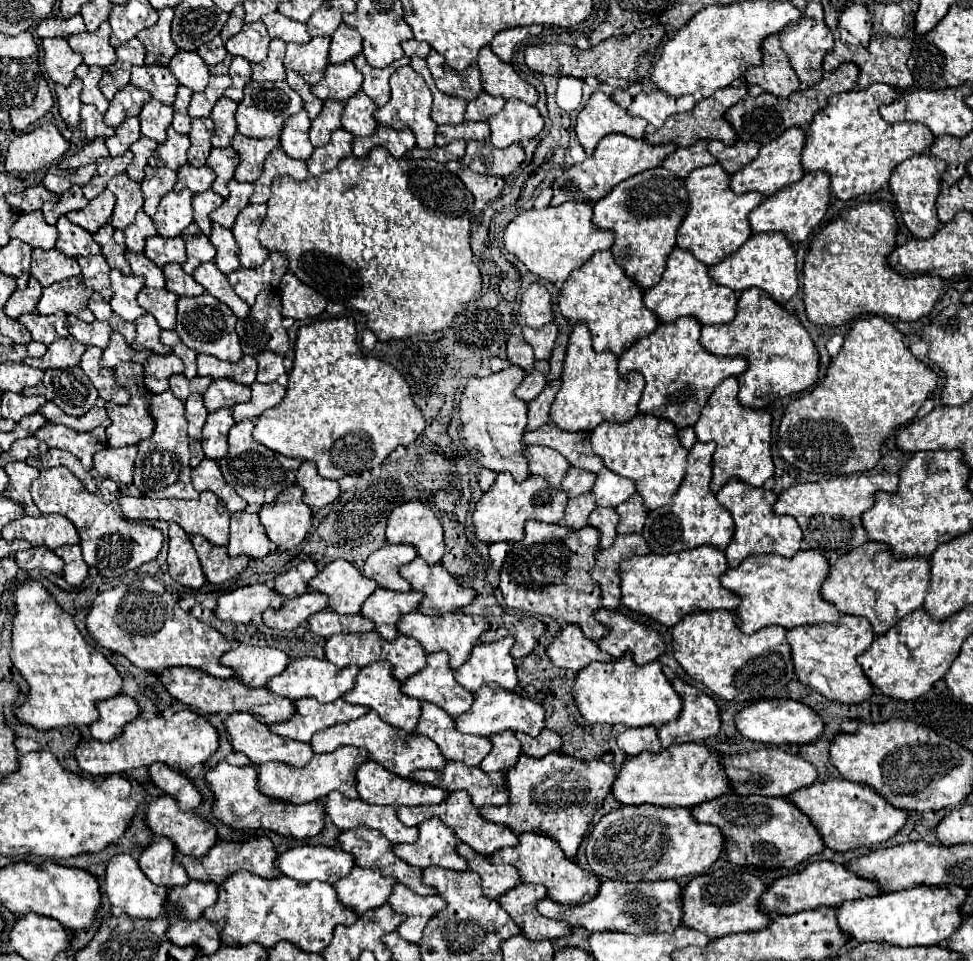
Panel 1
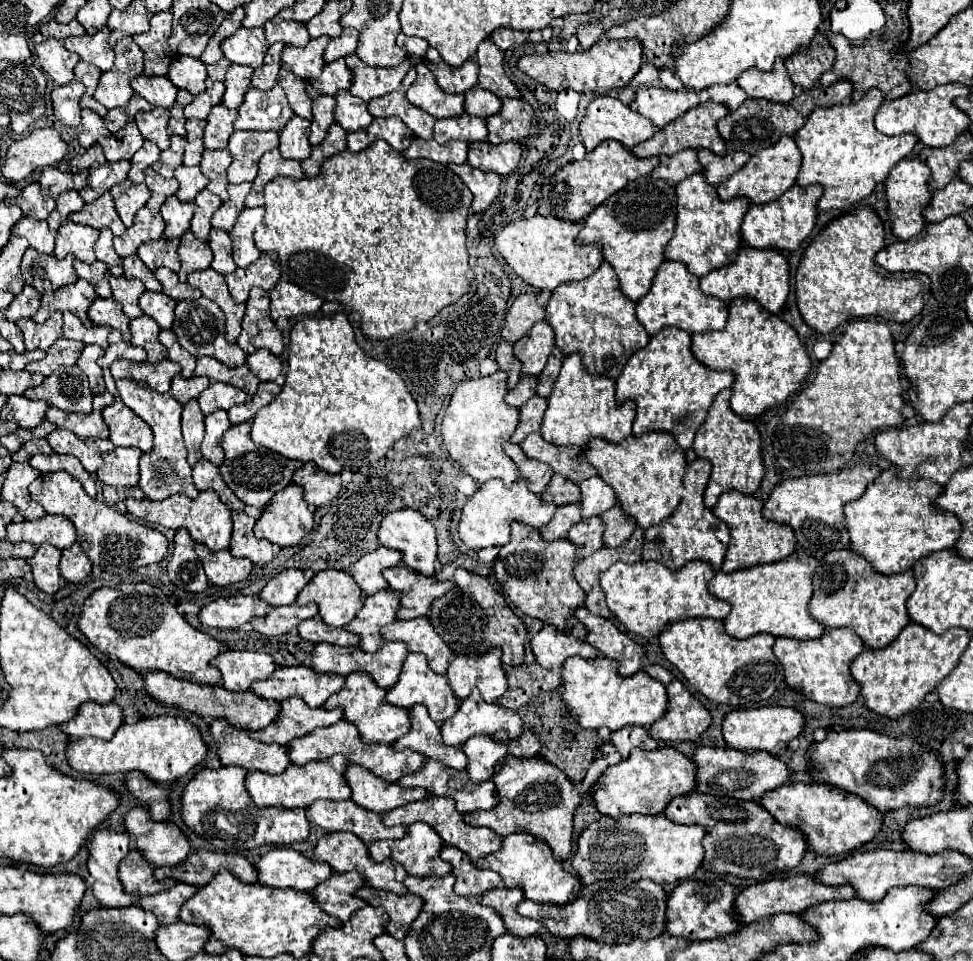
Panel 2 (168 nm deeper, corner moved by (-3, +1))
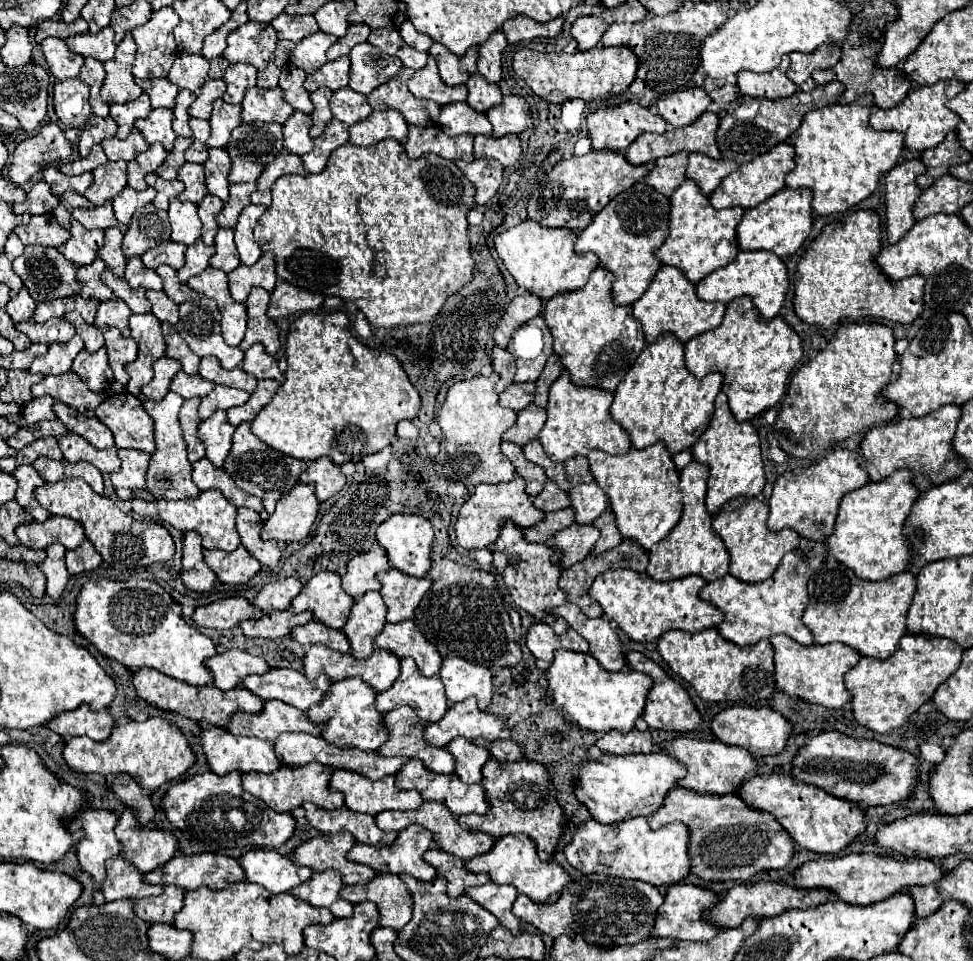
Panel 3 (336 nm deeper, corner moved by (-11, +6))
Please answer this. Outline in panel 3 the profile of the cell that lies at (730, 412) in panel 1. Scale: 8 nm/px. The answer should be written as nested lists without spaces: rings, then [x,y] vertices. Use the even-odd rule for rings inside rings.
[[[724,392],[716,396],[714,406],[716,412],[710,420],[710,426],[692,448],[694,460],[710,468],[708,494],[706,494],[706,508],[710,514],[720,512],[720,508],[736,496],[758,496],[766,484],[764,462],[760,454],[760,438],[756,428],[750,422],[738,422],[734,418],[734,414],[728,408],[728,400]]]

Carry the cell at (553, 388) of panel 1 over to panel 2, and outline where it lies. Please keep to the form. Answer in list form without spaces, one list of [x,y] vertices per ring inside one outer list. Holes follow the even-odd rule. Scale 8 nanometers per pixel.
[[[534,395],[522,409],[520,409],[520,423],[514,431],[514,435],[510,437],[512,443],[522,443],[524,437],[528,433],[534,433],[540,429],[540,423],[542,423],[542,417],[544,417],[544,411],[546,411],[546,399]]]

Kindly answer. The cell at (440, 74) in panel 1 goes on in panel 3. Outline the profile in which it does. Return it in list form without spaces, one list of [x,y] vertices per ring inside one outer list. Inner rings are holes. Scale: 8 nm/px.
[[[432,44],[432,48],[428,50],[436,62],[438,62],[438,70],[442,80],[448,86],[460,86],[466,84],[468,76],[476,74],[476,62],[478,62],[478,48],[470,48],[464,56],[454,56],[446,46],[442,44]]]

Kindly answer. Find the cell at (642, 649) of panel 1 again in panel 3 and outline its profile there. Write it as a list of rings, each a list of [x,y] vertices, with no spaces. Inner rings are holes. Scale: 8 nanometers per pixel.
[[[562,604],[554,608],[556,616],[562,616],[572,630],[576,630],[590,644],[590,654],[600,662],[602,668],[610,672],[620,672],[628,668],[622,640],[612,630],[612,624],[602,618],[588,618],[576,604]]]

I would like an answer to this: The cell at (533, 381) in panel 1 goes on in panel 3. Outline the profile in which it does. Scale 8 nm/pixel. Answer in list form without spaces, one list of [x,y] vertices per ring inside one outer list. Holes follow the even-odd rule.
[[[516,382],[500,394],[500,404],[504,408],[512,408],[512,410],[520,412],[522,408],[526,408],[534,400],[534,392],[536,392],[534,382],[526,382],[526,384]]]

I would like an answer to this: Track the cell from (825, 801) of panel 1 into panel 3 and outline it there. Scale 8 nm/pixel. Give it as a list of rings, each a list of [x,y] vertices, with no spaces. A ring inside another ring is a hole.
[[[754,776],[752,780],[748,780],[748,784],[740,788],[738,796],[742,796],[748,806],[770,812],[800,848],[818,854],[838,854],[840,850],[850,846],[860,834],[866,832],[866,812],[860,806],[850,800],[834,798],[822,788],[798,782],[792,776]]]

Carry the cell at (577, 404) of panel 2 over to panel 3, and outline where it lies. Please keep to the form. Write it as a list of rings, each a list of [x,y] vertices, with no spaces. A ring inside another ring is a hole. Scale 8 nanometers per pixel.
[[[562,372],[560,378],[550,388],[548,398],[548,420],[538,434],[538,440],[544,446],[544,452],[554,462],[564,462],[576,454],[588,454],[590,450],[598,448],[608,454],[622,454],[632,446],[628,432],[612,420],[610,404],[614,394],[606,392],[604,388],[590,388],[590,386],[574,386],[570,380],[570,372]]]

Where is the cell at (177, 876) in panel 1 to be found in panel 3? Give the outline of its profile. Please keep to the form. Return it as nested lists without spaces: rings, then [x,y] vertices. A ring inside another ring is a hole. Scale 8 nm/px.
[[[120,856],[106,860],[106,880],[102,884],[102,892],[108,902],[120,898],[140,900],[146,896],[160,896],[162,890],[162,886],[146,884],[144,874],[138,872],[128,860],[122,860]]]

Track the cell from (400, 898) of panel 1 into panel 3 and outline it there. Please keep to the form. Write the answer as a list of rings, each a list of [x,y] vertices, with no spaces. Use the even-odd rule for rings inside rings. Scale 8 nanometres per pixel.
[[[376,876],[366,886],[344,886],[340,896],[352,904],[370,900],[380,910],[380,926],[402,930],[412,916],[410,894],[398,876]]]

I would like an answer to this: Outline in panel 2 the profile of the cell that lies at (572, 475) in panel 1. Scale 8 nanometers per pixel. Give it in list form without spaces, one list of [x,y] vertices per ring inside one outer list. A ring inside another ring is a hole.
[[[554,475],[546,487],[546,491],[540,495],[544,503],[554,503],[554,505],[568,505],[568,503],[578,503],[578,485],[570,485],[566,477]]]

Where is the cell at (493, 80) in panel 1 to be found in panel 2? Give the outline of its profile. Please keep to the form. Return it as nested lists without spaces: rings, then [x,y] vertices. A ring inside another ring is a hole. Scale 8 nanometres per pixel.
[[[482,41],[476,51],[476,61],[480,65],[480,75],[478,75],[478,85],[496,97],[520,97],[520,91],[508,81],[502,69],[502,53],[500,49],[490,41]]]

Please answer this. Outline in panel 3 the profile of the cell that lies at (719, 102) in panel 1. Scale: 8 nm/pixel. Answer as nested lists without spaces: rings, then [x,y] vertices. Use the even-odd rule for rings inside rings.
[[[704,112],[694,124],[690,126],[684,126],[680,130],[670,130],[670,132],[664,132],[664,134],[640,134],[628,148],[626,152],[626,158],[628,162],[632,164],[646,164],[646,162],[654,162],[656,158],[662,158],[662,156],[670,156],[670,154],[676,154],[680,150],[686,150],[686,152],[702,152],[714,160],[720,160],[722,154],[718,152],[718,146],[716,146],[716,130],[718,130],[718,114],[714,112]]]

